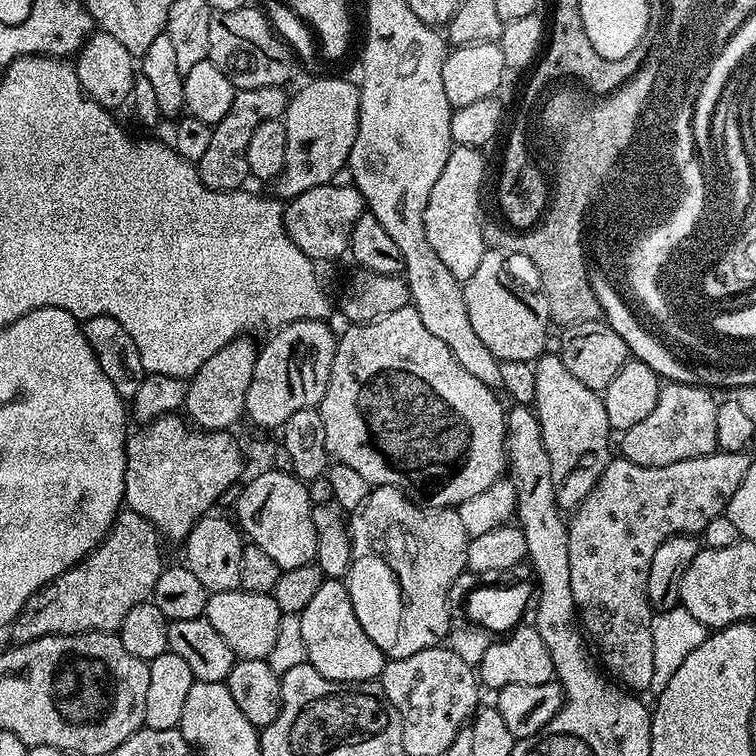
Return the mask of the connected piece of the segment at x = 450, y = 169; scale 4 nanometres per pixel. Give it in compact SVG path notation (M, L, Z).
M461 144L453 147L450 158L446 158L446 166L442 166L442 174L438 174L438 182L434 182L434 190L430 190L430 202L426 202L424 215L426 238L430 238L434 254L442 258L446 270L461 282L478 270L478 262L482 262L486 250L485 221L480 220L480 188L486 184L480 176L480 151Z

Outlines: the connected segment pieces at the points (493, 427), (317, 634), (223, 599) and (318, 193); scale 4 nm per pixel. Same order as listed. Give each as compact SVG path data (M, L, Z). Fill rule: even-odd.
M414 307L394 310L394 314L386 314L386 318L378 318L369 324L352 324L345 330L336 342L336 353L330 370L330 378L326 386L326 394L319 402L322 422L326 425L326 446L328 455L337 464L351 466L370 486L385 484L400 488L415 503L425 508L450 508L466 502L466 498L474 498L474 494L482 494L486 486L501 479L506 468L504 459L504 429L506 427L506 408L500 405L500 400L493 389L487 388L474 374L470 374L458 363L458 358L450 354L450 346L446 342L434 338L430 330L418 318L418 310Z
M325 579L324 584L318 586L318 594L314 594L310 606L306 606L299 617L302 622L302 642L306 642L306 660L315 666L318 674L342 684L375 681L379 677L386 663L385 654L374 646L374 642L370 642L366 630L362 630L350 602L348 585L343 579Z
M235 588L229 592L213 592L204 607L204 619L222 634L226 646L242 660L267 660L278 638L281 618L278 602L266 592L246 592Z
M333 182L314 186L292 200L284 209L284 225L290 234L290 242L302 250L314 262L336 260L349 251L348 243L354 230L354 222L366 210L362 194L351 183Z

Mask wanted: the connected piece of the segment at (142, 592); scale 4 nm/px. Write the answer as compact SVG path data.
M121 510L116 514L116 520L110 530L104 535L104 540L85 556L80 563L66 570L50 584L38 589L22 606L19 616L12 621L10 633L16 644L25 644L43 636L73 636L83 632L115 633L122 626L126 614L134 610L134 606L151 601L152 591L158 583L158 578L165 570L164 552L160 549L162 537L155 526L142 514Z

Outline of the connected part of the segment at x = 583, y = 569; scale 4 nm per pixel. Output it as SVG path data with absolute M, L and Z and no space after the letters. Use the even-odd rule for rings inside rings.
M719 450L698 458L686 458L682 462L670 462L670 466L638 466L638 462L630 462L623 458L612 458L609 459L608 465L602 470L594 490L590 490L590 494L586 494L586 498L571 513L570 519L567 521L568 541L570 542L570 590L574 590L574 602L576 603L578 620L586 633L587 639L593 645L596 643L600 647L600 652L604 655L605 665L603 664L603 667L606 669L607 675L613 681L623 685L625 689L640 690L636 688L646 688L648 690L652 688L652 679L654 678L652 618L654 609L648 602L646 578L650 578L650 562L654 562L654 553L658 551L658 546L662 546L662 542L666 542L666 538L703 533L704 527L713 518L725 515L734 490L738 490L738 486L742 486L742 478L746 478L746 470L750 470L752 459L753 457L747 451L721 452Z

